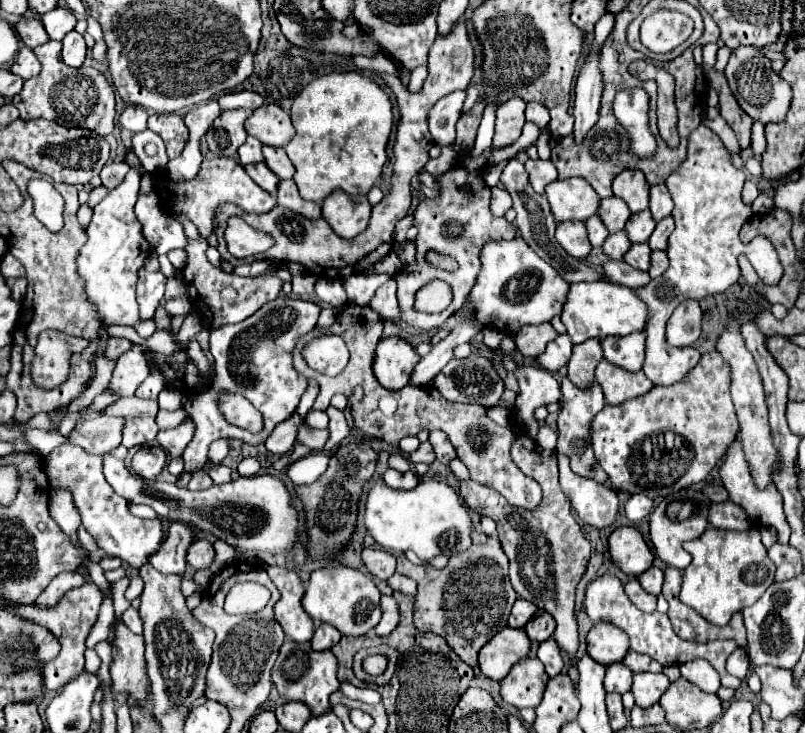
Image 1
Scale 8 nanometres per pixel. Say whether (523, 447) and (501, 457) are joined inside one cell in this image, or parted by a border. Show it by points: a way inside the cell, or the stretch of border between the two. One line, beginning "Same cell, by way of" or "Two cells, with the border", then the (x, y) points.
Two cells, with the border (543, 499), (543, 492), (539, 483), (532, 477), (525, 475), (515, 465), (514, 460), (511, 459), (511, 447), (519, 433)

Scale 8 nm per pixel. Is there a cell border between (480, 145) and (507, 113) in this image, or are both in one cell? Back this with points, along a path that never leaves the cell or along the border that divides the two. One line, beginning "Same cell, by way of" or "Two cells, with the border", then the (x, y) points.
Two cells, with the border (493, 144), (493, 137), (495, 136), (496, 112), (499, 105)

